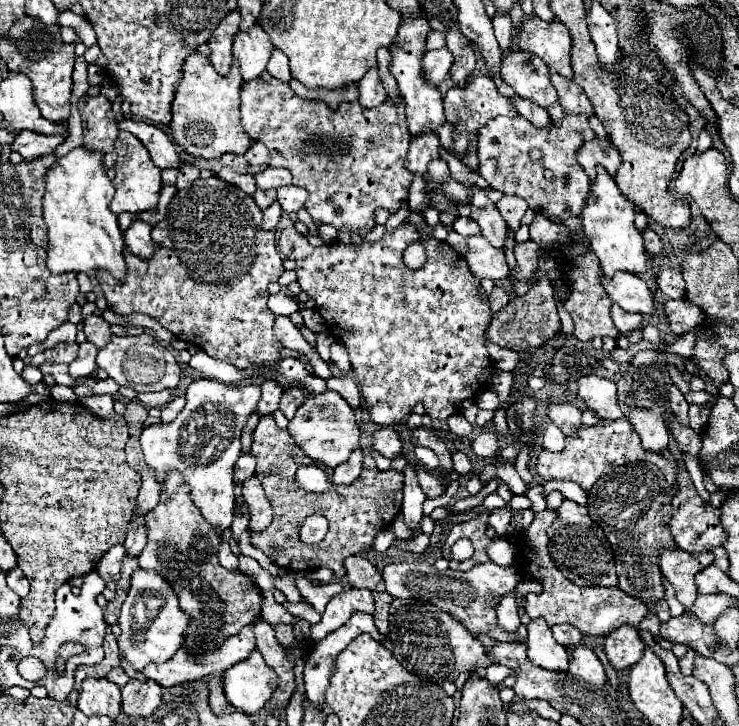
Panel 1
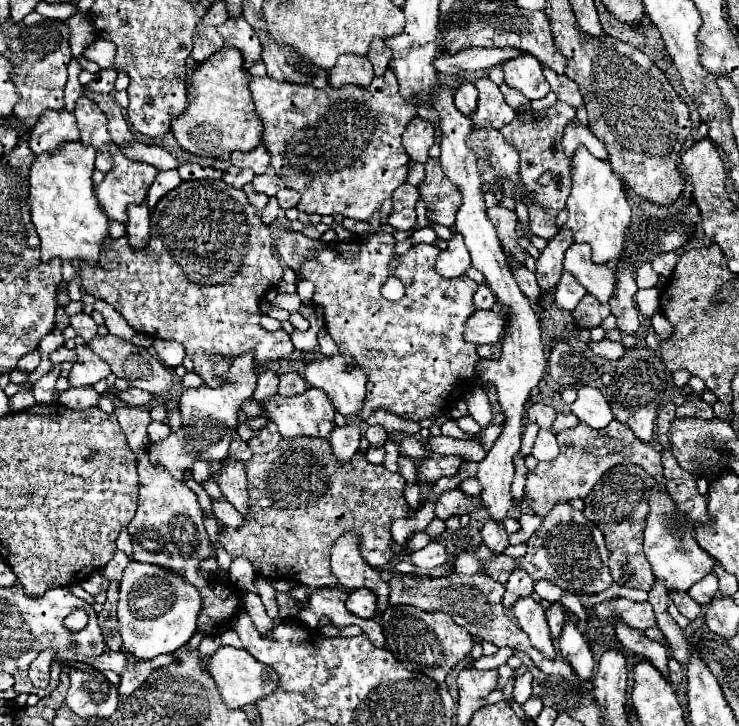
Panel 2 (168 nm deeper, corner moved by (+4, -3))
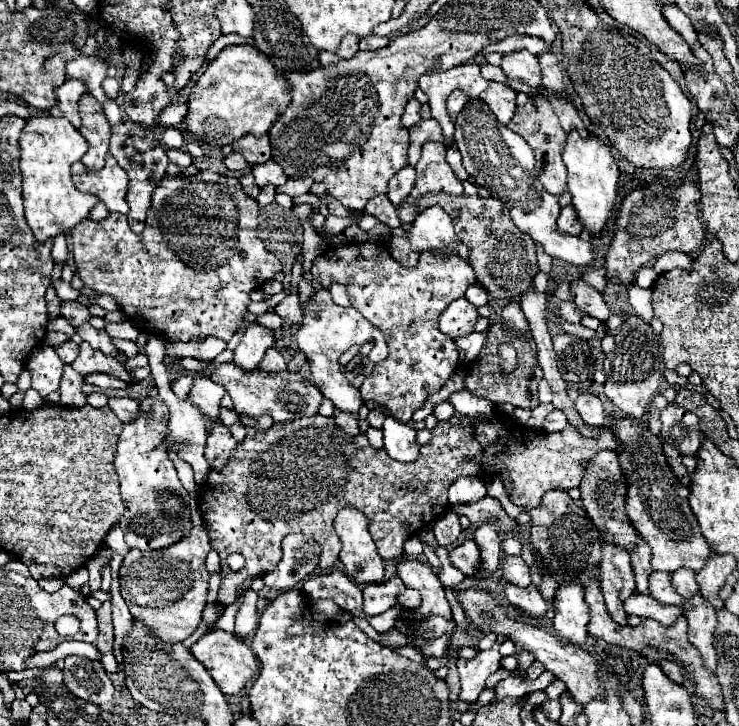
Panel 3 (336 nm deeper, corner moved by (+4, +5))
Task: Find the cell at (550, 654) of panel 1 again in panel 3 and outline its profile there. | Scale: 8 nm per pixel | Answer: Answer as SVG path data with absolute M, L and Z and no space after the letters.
M508 584L504 592L506 592L508 602L514 604L516 608L520 608L522 612L526 612L530 618L544 618L546 616L548 606L534 584L530 584L528 588L514 588L512 584Z

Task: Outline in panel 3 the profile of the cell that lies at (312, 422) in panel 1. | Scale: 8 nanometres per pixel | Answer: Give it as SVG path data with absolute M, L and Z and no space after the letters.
M234 362L218 366L212 374L212 380L222 384L226 392L230 394L234 402L234 410L238 414L248 414L248 416L270 416L274 422L290 422L296 418L306 418L306 416L316 416L318 408L324 400L322 392L318 392L318 386L314 386L310 380L306 380L300 374L290 374L290 372L278 372L270 374L264 370L254 370L254 372L242 372Z

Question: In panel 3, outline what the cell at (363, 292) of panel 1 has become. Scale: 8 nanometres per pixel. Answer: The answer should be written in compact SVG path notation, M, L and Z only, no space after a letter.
M356 242L356 244L348 244L348 246L329 248L328 251L336 256L336 260L330 258L328 254L320 254L318 258L314 258L314 264L312 264L314 280L322 282L324 288L328 288L332 282L344 284L352 306L360 314L364 314L376 328L380 328L380 332L386 338L388 350L390 350L388 358L384 362L380 362L378 366L374 366L368 380L362 382L362 386L360 386L362 398L366 402L374 400L374 402L382 404L388 410L388 414L392 414L396 420L406 424L412 420L412 414L426 404L426 398L430 394L438 392L444 386L444 382L458 368L460 358L458 358L456 340L438 330L438 320L440 320L440 314L444 312L444 308L450 302L462 298L466 288L476 282L474 268L468 262L464 262L458 254L454 254L452 258L446 258L446 260L438 260L430 252L420 254L418 264L408 268L408 266L402 266L400 262L396 262L380 242L360 242L360 244Z

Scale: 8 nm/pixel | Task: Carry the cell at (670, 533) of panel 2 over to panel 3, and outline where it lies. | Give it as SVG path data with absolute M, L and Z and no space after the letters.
M618 420L612 424L612 428L616 436L624 442L624 450L618 456L622 472L626 472L628 478L626 512L634 528L652 548L652 568L664 572L690 568L694 572L700 572L706 566L712 550L706 540L702 540L698 520L688 506L690 488L682 486L670 470L662 452L660 438L648 430L646 420Z

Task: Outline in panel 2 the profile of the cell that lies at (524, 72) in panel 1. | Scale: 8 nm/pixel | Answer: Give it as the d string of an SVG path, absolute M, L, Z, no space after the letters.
M520 54L518 58L504 62L504 82L510 88L520 90L528 100L544 98L550 86L542 74L542 64L532 54Z

